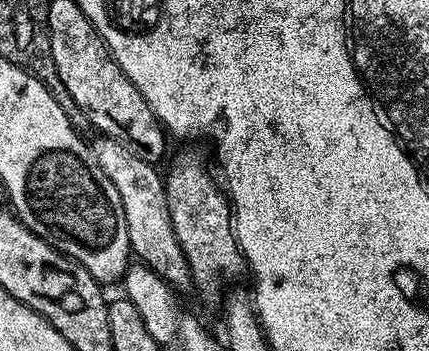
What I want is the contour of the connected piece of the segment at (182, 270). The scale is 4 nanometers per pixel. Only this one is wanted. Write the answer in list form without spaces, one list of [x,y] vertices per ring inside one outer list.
[[[96,137],[96,142],[90,143],[97,164],[105,176],[117,188],[117,196],[121,196],[121,204],[125,208],[125,228],[129,232],[131,253],[142,265],[166,282],[172,290],[192,289],[191,269],[189,260],[185,260],[185,252],[181,252],[181,244],[177,240],[177,232],[173,232],[173,220],[169,216],[169,200],[167,188],[162,173],[155,171],[152,163],[141,160],[125,148],[125,144],[117,144],[117,140]]]

